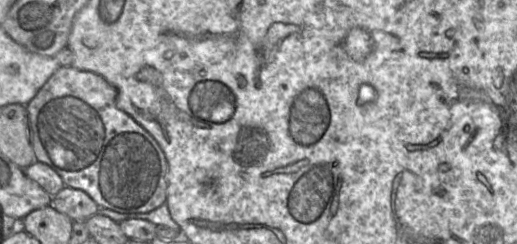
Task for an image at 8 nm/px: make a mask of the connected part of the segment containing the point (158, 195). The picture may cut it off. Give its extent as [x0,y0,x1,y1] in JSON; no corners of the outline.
[25,66,167,213]

